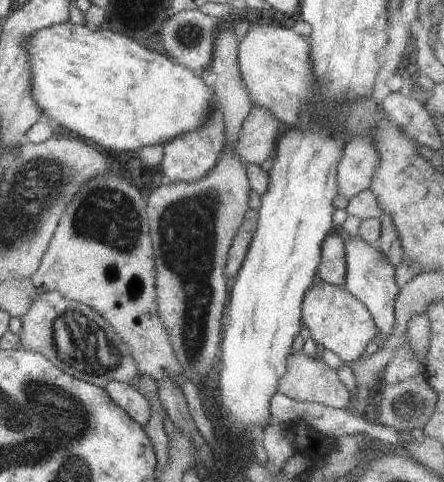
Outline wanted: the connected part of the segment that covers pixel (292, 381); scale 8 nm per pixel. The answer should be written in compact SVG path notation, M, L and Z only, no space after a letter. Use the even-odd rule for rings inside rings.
M302 350L296 353L291 352L288 355L287 371L284 376L280 377L276 390L278 393L297 401L320 403L335 409L347 409L348 404L350 404L348 389L340 381L337 370L330 367L324 360L316 360L314 357L309 357Z

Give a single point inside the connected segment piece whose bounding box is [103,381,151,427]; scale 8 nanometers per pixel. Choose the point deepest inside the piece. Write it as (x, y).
(123, 394)

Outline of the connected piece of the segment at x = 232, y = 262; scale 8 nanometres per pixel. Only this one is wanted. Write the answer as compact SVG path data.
M248 209L244 215L243 223L240 225L236 236L233 238L228 251L227 261L224 267L226 278L232 281L241 269L245 259L250 241L254 236L258 224L258 213L254 209Z

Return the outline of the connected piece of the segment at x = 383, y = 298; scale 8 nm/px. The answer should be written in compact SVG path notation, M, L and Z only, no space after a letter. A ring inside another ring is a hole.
M358 235L343 241L345 246L346 272L344 287L350 294L361 300L370 311L380 334L378 342L385 342L395 323L395 300L399 287L394 279L395 268L377 247L364 242Z

